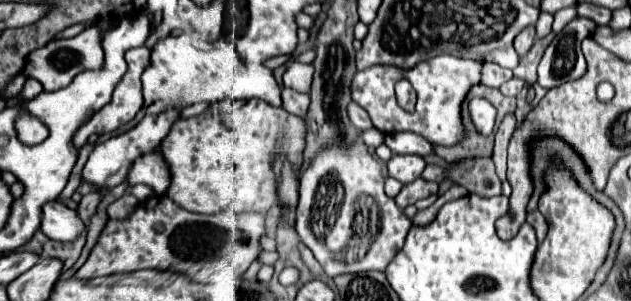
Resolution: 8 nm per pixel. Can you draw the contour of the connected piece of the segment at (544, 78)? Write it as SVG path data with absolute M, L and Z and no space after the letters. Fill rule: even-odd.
M577 16L571 20L553 40L553 46L549 46L547 56L543 56L543 62L539 64L539 78L537 84L543 88L559 86L563 80L581 78L585 74L587 62L581 52L581 42L585 36L591 36L597 24L589 18Z

